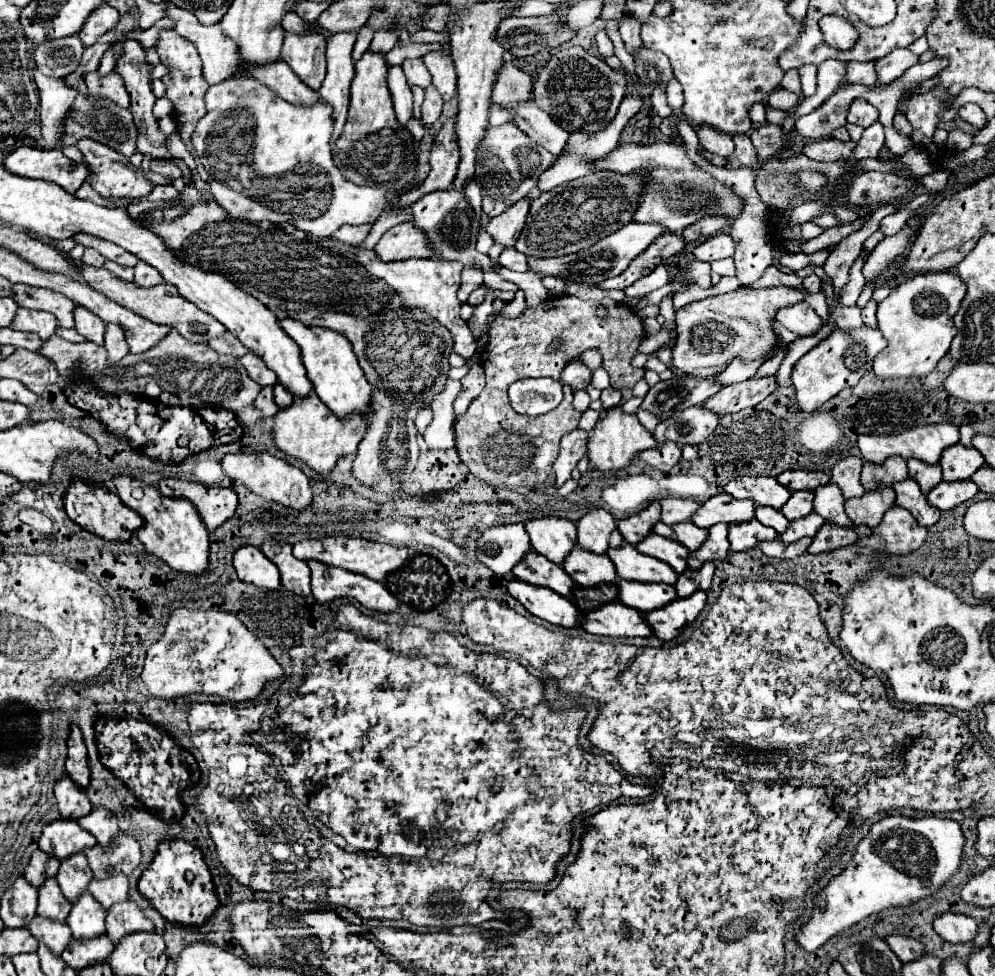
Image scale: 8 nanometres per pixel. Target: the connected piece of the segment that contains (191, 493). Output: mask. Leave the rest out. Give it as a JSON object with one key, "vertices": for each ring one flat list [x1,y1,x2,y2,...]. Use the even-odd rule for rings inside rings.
{"vertices":[[170,477,170,479,162,479,158,489,166,497,184,497,192,501,208,531,214,531,218,525,230,519,238,505,236,493,226,487,206,487,202,483]]}

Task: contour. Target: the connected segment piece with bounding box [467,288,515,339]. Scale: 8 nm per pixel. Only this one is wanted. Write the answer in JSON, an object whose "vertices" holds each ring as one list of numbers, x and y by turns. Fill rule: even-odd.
{"vertices":[[487,288,484,301,476,307,471,318,467,321,467,325,476,339,482,334,484,323,492,312,494,299,500,298,503,301,510,302,514,297,515,293,512,291]]}

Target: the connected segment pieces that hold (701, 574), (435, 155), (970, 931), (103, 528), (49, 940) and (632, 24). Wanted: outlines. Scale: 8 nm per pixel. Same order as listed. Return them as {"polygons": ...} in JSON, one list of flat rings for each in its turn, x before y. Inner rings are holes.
{"polygons":[[[704,563,700,569,688,567,682,575,678,575,678,581,674,583,678,597,690,597,694,591,708,591,714,577,714,569,714,563]],[[448,119,432,145,432,151,430,151,432,169,430,169,428,179,418,189,400,195,398,203,408,207,426,193,452,187,456,171,458,171,458,163,460,163,460,151,458,151,458,139,454,139,454,119]],[[946,911,938,917,934,917,932,925,934,925,934,931,950,943,970,941,970,939,974,939,976,929,978,929,978,923,972,917,958,915,958,913,952,913,952,911]],[[82,479,70,481,70,487,64,495,64,507,74,523,108,541,128,541,142,527,140,515,126,507,118,495,110,493,106,487,90,487,90,483,82,483]],[[36,915,30,921,28,929,38,941,46,943,50,951,56,955,60,955,66,949,66,945,72,941,72,933,66,923,54,923,54,919,42,919,40,915]],[[626,17,626,19,620,21,620,35,622,35,628,51,632,51,632,49,642,45,640,29,642,29,642,23,638,19,634,19,634,17]]]}

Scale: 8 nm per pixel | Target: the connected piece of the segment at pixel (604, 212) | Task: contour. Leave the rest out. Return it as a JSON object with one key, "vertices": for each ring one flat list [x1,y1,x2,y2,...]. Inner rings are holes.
{"vertices":[[598,171,584,179,578,179,566,187,544,191,532,201,526,225,516,241,516,249,528,257,548,259,578,253,598,243,606,235,622,227,622,219,632,219,634,207,640,201,644,179,638,175,618,175,612,171]]}

